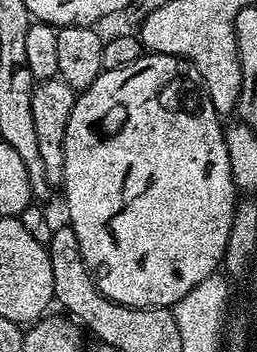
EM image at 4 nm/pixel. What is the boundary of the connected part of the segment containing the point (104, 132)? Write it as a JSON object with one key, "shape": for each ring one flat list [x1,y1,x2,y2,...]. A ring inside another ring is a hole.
{"shape":[[143,53,131,65,123,69,102,70,101,76,77,95,67,121,65,138,65,207,69,210,68,226,72,227,79,241,79,253,91,273,93,283,111,301,128,307,168,307,191,293,203,277,214,274,222,266,227,249,227,233,231,233,231,217,237,208,239,192,231,177,231,161,227,157,225,127,222,116,211,105,208,95,202,90,203,84,187,59,176,55,154,55]]}

